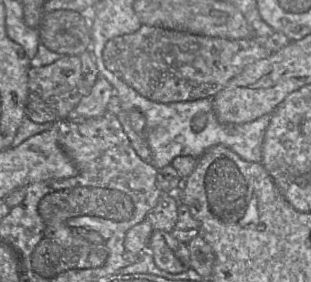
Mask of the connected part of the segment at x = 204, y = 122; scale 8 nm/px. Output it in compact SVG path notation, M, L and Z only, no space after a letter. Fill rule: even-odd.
M103 59L96 60L96 67L99 76L104 77L113 87L114 94L120 99L121 111L127 110L127 116L131 110L140 111L145 117L145 127L141 133L152 152L151 164L157 169L171 164L174 158L178 156L191 156L196 159L200 158L208 149L216 145L224 145L235 152L239 157L249 162L261 162L262 157L262 144L266 129L270 122L271 114L266 114L252 122L243 124L224 124L218 121L212 105L212 98L202 98L194 101L172 102L172 103L159 103L151 101L132 87L127 85L115 74L109 71L104 64Z

